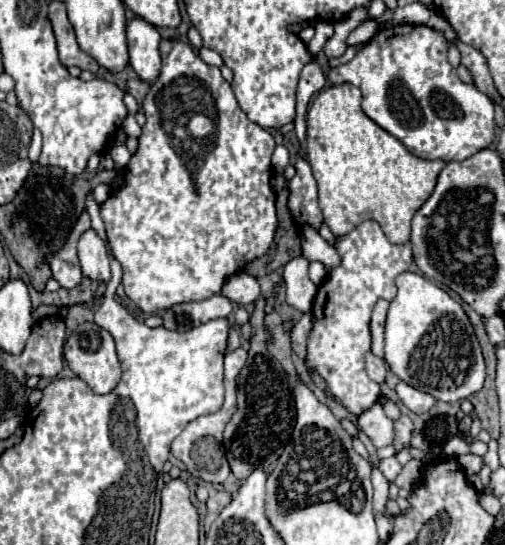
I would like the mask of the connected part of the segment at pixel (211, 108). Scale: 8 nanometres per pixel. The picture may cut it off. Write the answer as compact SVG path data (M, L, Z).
M162 40L160 46L162 52L162 70L158 80L152 84L148 96L144 98L144 114L146 114L146 124L142 128L142 136L140 136L140 148L138 152L132 156L132 160L126 166L124 172L124 186L114 190L112 196L100 206L100 216L106 224L106 234L112 246L112 252L116 256L116 260L122 264L124 276L122 276L122 286L126 290L126 296L146 314L158 312L158 310L168 310L170 306L176 306L180 302L198 302L198 300L206 300L214 294L218 294L226 282L226 278L230 278L236 272L242 272L246 264L250 264L252 260L264 256L274 240L274 232L278 226L278 218L276 218L276 206L274 206L274 190L272 190L272 152L274 152L274 138L270 132L266 132L264 128L256 126L254 122L250 122L246 118L246 114L242 114L230 84L222 78L220 70L216 66L210 66L206 62L202 62L198 58L198 54L192 50L190 44L184 44L180 40L168 42Z

